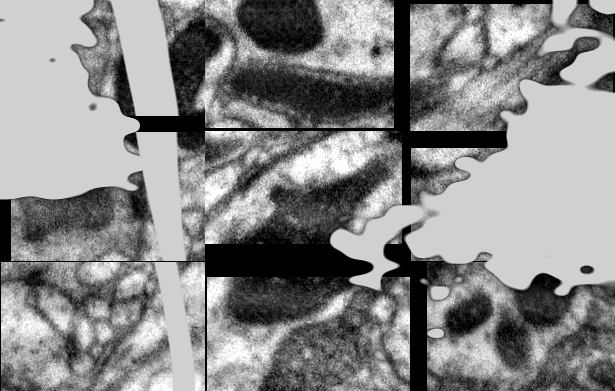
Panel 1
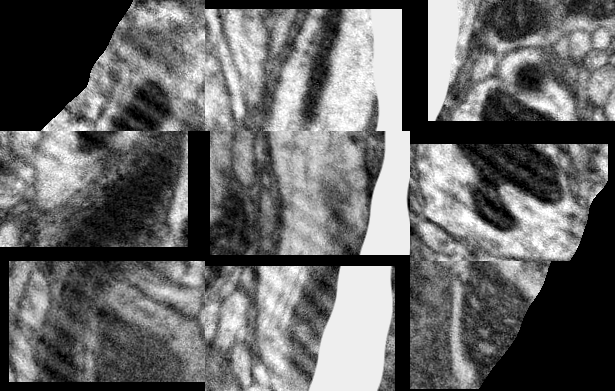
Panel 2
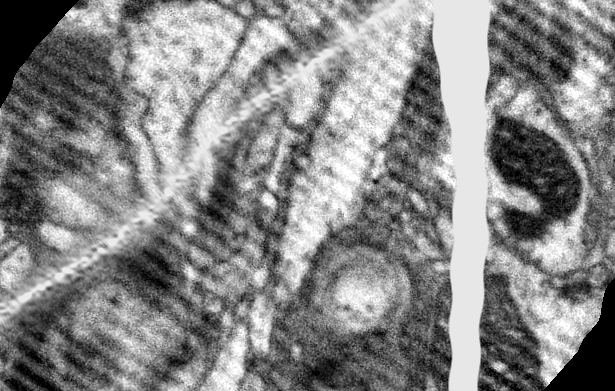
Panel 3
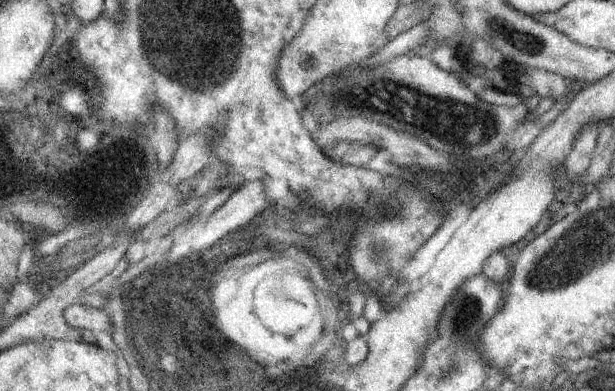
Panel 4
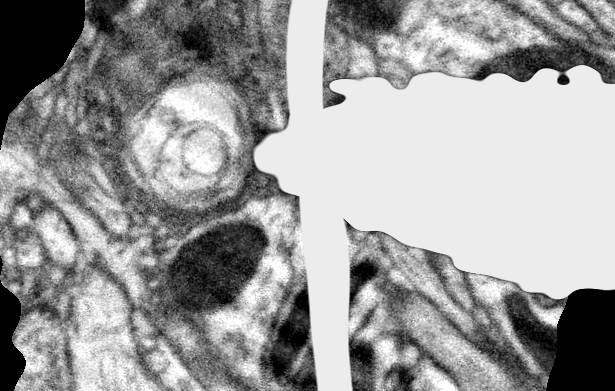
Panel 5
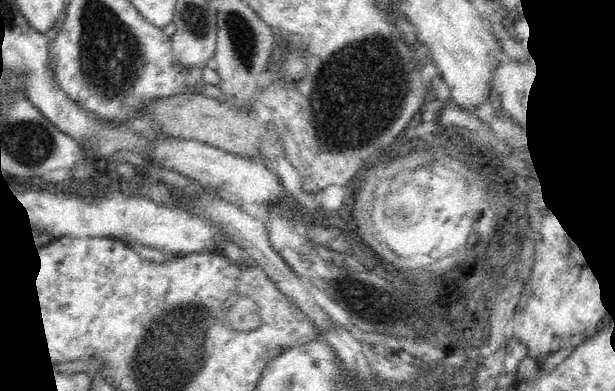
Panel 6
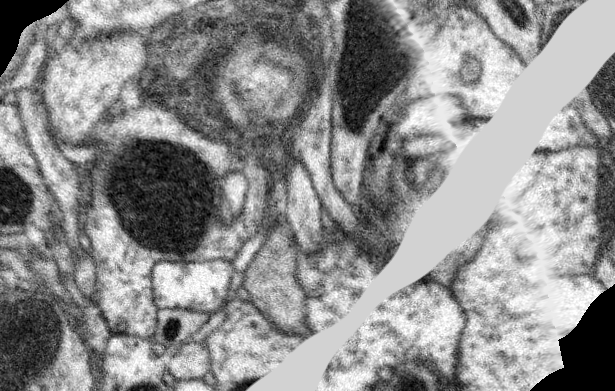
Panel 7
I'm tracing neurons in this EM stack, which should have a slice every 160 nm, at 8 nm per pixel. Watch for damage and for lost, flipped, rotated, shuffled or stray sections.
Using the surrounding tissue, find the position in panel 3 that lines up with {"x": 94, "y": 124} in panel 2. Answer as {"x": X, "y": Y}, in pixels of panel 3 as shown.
{"x": 61, "y": 91}

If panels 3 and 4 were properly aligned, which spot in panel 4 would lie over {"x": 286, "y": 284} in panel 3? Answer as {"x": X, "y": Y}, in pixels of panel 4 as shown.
{"x": 224, "y": 243}

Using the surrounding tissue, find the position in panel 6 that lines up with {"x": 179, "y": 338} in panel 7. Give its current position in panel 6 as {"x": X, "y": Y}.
{"x": 222, "y": 27}

